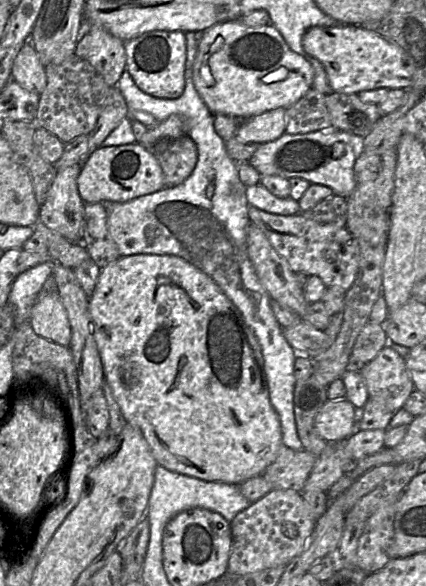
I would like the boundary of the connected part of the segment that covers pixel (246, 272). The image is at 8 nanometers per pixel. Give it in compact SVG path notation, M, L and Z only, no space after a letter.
M189 31L189 32L184 32L184 33L185 33L185 40L186 40L186 62L185 62L185 71L184 71L185 88L184 88L182 95L179 98L176 98L176 99L155 98L151 95L144 93L143 91L141 91L137 87L137 85L134 83L132 77L131 77L131 75L126 70L122 73L122 75L121 75L121 77L117 83L117 87L125 99L125 102L126 102L127 107L129 109L129 115L130 115L131 111L138 111L139 110L139 111L143 111L143 112L151 114L156 119L156 121L163 121L171 115L178 115L178 116L182 117L184 122L185 122L185 126L187 127L188 135L192 138L192 140L195 142L196 147L197 147L198 158L197 158L196 166L195 166L192 174L183 183L181 183L178 186L164 187L163 189L156 191L154 193L139 196L137 198L134 198L130 201L123 202L123 203L104 203L104 204L106 204L108 231L109 231L111 238L116 243L121 256L136 255L136 254L178 256L178 257L185 259L186 261L188 261L189 263L191 263L192 265L197 267L199 270L204 272L206 275L208 275L210 278L212 278L213 281L222 289L222 291L226 294L226 296L231 300L231 302L239 310L239 312L242 316L244 325L246 327L249 327L253 331L254 335L256 336L256 338L260 344L262 355L263 355L263 362L264 362L264 366L263 366L264 375L265 375L265 380L266 380L266 384L267 384L267 388L268 388L268 392L269 392L270 402L271 402L271 405L273 406L273 408L275 409L275 411L277 412L277 414L279 416L279 420L280 420L282 444L284 446L290 448L290 449L293 449L295 451L299 451L299 450L303 449L303 446L302 446L302 443L301 443L301 441L298 437L298 434L297 434L295 417L294 417L294 406L293 406L293 393L294 393L294 386L296 383L296 379L294 376L294 361L295 361L296 355L298 353L295 352L295 350L291 347L291 345L285 339L283 332L282 332L283 328L279 325L279 323L277 322L277 320L274 317L274 314L272 312L271 305L270 305L271 297L269 296L267 291L264 289L264 287L260 283L260 281L259 281L259 279L255 273L255 270L253 268L253 265L249 259L248 251L247 251L246 230L247 230L248 224L250 223L249 217L248 217L249 205L251 205L251 206L253 206L259 210L270 213L270 214L279 214L279 215L284 215L284 216L298 214L301 212L301 210L300 210L298 201L292 199L289 196L287 198L279 198L279 197L274 196L272 193L270 193L263 185L261 185L261 183L257 183L253 186L246 187L241 182L241 180L239 178L239 174L238 174L237 164L227 154L226 146L225 146L226 141L223 140L216 133L216 131L214 129L214 115L210 112L210 110L208 109L206 104L201 99L201 97L198 94L197 90L195 89L193 81L192 81L193 63L194 63L194 59L195 59L196 54L197 54L199 41L202 37L203 31Z

